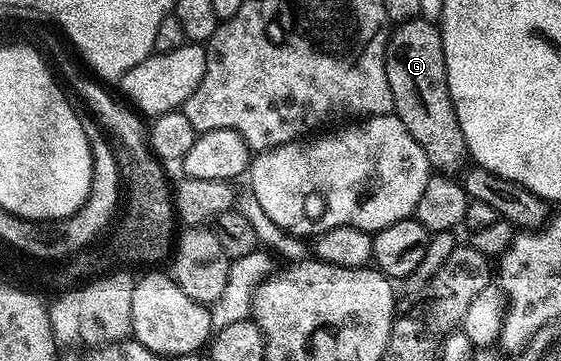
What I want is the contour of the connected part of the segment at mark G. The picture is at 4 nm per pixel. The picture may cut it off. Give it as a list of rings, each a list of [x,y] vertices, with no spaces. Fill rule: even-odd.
[[[422,17],[400,23],[390,33],[389,44],[385,47],[385,71],[387,72],[387,84],[391,84],[393,113],[399,120],[403,120],[403,128],[411,132],[415,144],[423,148],[423,156],[427,156],[430,167],[439,174],[460,175],[470,161],[469,149],[447,84],[443,40],[438,23]]]

